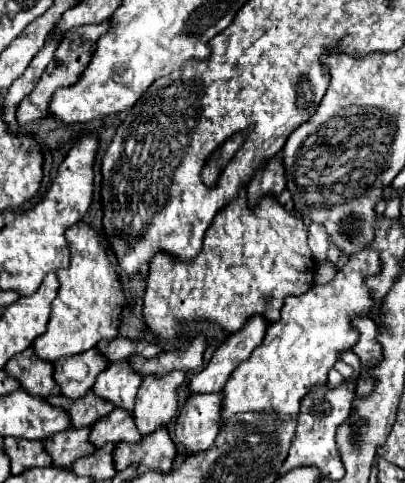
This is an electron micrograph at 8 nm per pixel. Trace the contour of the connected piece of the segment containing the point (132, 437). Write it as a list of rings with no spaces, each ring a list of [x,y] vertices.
[[[114,409],[108,417],[104,417],[102,421],[96,421],[90,431],[90,443],[96,449],[106,443],[134,445],[140,439],[142,439],[142,435],[138,433],[138,429],[134,425],[132,415],[122,409]]]

